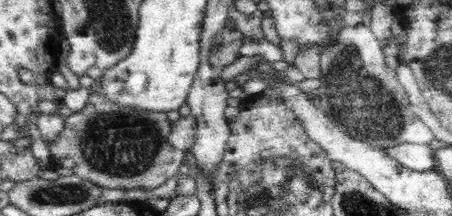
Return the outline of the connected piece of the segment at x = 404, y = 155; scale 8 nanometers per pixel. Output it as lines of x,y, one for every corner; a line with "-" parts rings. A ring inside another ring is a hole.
402,143
384,149
384,153
394,158
399,165
418,172
436,169
435,152
425,144

